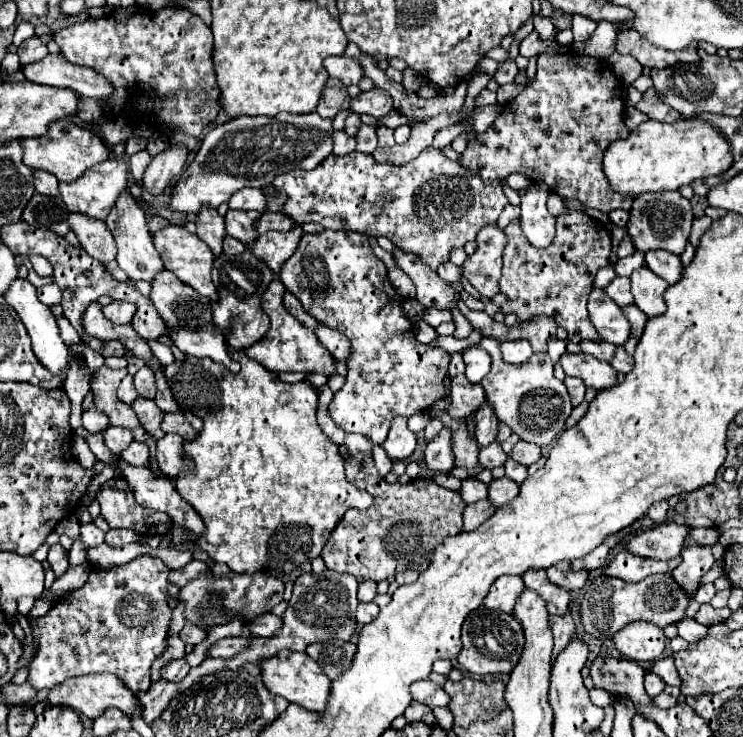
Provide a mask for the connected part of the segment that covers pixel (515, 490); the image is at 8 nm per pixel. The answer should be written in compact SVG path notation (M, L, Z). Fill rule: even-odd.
M509 477L493 479L489 483L489 501L493 501L495 507L501 507L503 503L509 503L517 495L519 495L519 485L515 481L511 481Z

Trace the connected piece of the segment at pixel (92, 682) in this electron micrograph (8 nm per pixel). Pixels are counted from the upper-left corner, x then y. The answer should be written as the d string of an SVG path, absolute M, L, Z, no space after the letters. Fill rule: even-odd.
M89 673L89 675L79 675L79 677L69 677L61 685L55 685L49 695L47 695L49 705L65 705L75 709L79 715L85 715L89 719L95 719L103 713L107 707L117 707L127 715L139 715L139 703L135 701L133 693L127 693L127 687L123 681L119 681L111 673Z

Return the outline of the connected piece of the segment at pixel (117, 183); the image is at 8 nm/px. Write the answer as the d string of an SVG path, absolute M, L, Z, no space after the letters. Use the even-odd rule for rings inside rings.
M107 159L103 165L93 165L83 173L83 177L71 181L71 183L59 183L61 199L65 201L67 209L71 213L83 213L95 219L105 219L111 207L115 205L115 199L119 193L127 187L127 165L123 159Z

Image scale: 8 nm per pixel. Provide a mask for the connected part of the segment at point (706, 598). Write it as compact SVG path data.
M713 583L701 585L701 587L697 589L697 593L695 593L695 601L697 601L697 603L709 603L709 601L713 599L713 595L715 595L715 593L717 593L717 591L715 591Z

